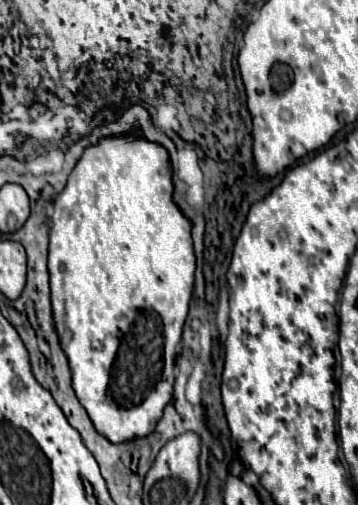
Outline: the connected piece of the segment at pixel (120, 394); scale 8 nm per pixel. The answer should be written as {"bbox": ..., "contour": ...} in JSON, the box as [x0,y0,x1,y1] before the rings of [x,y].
{"bbox":[49,136,195,444],"contour":[[[119,136],[105,138],[97,146],[85,150],[73,172],[69,174],[69,182],[65,190],[55,198],[55,214],[53,214],[53,230],[49,234],[49,282],[51,282],[51,304],[53,304],[53,320],[59,336],[61,350],[65,352],[71,368],[73,390],[87,410],[95,430],[105,436],[113,444],[123,444],[135,438],[149,436],[159,418],[163,416],[163,408],[171,400],[173,390],[173,364],[175,364],[175,346],[181,340],[181,330],[185,324],[185,316],[189,310],[189,300],[193,294],[193,274],[195,274],[195,254],[191,242],[191,224],[179,212],[179,208],[171,200],[173,182],[171,182],[171,162],[159,144],[141,140],[137,136]]]}

